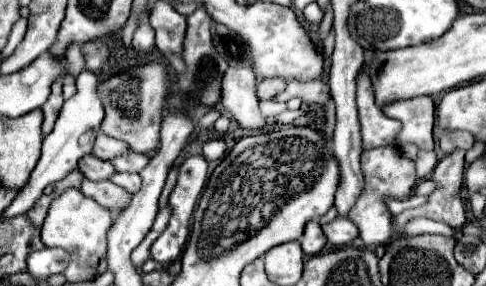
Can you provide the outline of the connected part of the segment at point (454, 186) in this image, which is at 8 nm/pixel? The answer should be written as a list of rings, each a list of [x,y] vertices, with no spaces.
[[[453,151],[445,159],[441,159],[431,173],[431,181],[437,183],[437,189],[429,195],[427,203],[403,213],[401,217],[393,217],[395,237],[403,233],[403,227],[413,217],[429,217],[433,221],[447,223],[453,229],[461,229],[465,223],[465,205],[461,201],[461,183],[465,175],[465,151]]]

